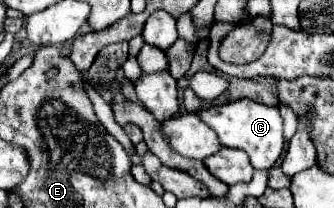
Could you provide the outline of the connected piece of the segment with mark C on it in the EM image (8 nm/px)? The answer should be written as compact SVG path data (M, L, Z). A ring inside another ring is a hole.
M241 100L241 102L227 102L221 106L213 106L209 110L201 110L197 116L201 116L201 120L217 132L223 146L245 150L255 170L273 168L283 154L285 138L283 138L283 118L279 114L279 108Z

